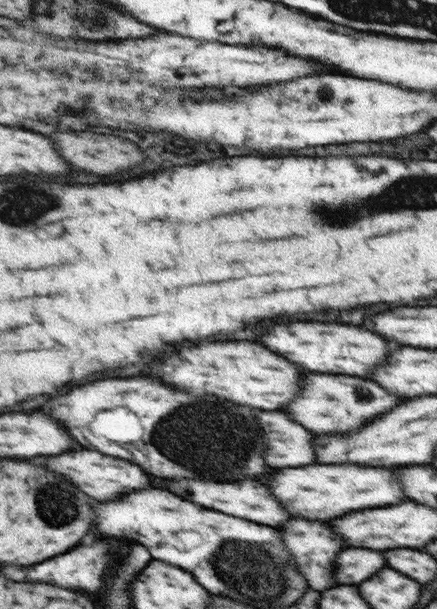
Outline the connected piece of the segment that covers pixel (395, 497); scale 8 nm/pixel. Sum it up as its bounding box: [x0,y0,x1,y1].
[266,463,404,519]

